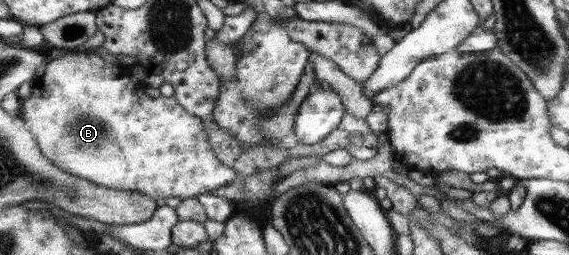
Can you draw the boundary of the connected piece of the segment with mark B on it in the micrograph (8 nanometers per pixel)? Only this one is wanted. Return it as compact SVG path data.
M69 51L59 58L47 59L38 83L34 83L30 95L20 101L19 117L36 136L40 152L56 168L87 179L98 187L136 191L160 204L168 197L178 197L182 201L208 194L208 191L234 181L236 173L212 154L200 119L188 115L172 96L162 103L142 103L144 99L142 81L132 83L128 81L128 75L122 79L120 69L106 63L94 51Z

